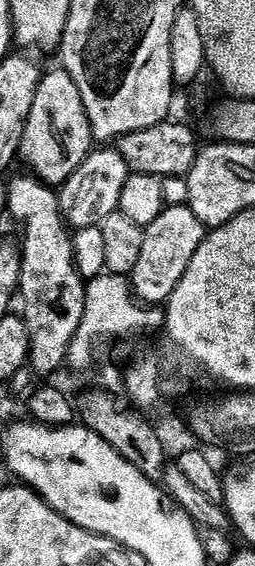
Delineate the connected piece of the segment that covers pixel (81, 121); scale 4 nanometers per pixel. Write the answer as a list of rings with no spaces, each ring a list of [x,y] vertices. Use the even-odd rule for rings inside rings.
[[[62,67],[44,72],[37,87],[37,95],[33,99],[33,111],[29,111],[29,119],[25,123],[25,131],[21,135],[18,160],[28,165],[30,172],[38,177],[44,185],[62,187],[67,180],[90,156],[93,150],[91,125],[86,117],[85,103],[81,99],[81,91],[77,91],[77,83]]]

